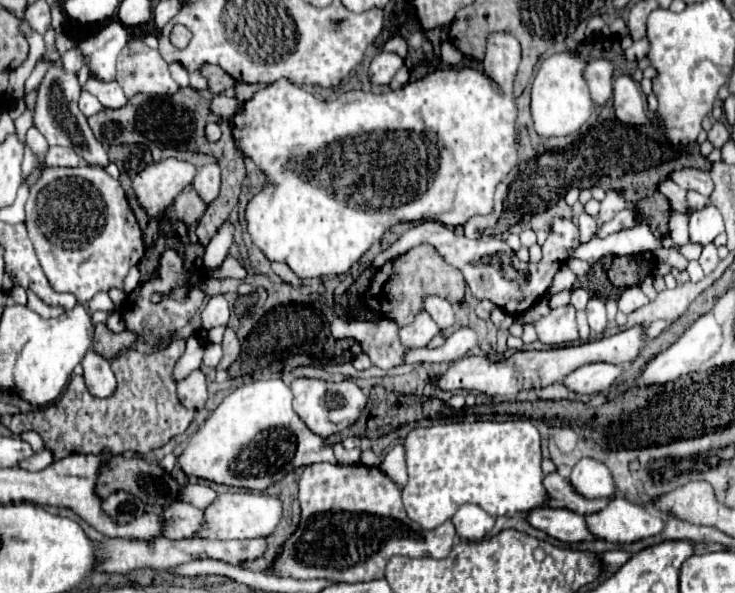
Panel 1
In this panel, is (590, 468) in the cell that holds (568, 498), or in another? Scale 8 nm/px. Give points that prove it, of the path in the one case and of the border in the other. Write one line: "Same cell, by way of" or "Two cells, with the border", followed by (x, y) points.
Two cells, with the border (568, 479), (570, 485), (573, 486), (573, 488), (577, 490), (577, 492), (581, 494), (582, 497), (612, 497)

